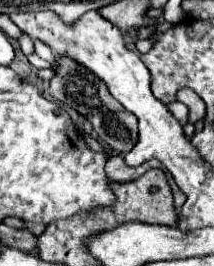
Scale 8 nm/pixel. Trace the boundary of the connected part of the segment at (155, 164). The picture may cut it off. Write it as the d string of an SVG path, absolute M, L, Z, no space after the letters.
M112 156L106 162L106 174L112 182L132 182L136 178L140 178L144 172L152 170L152 168L162 168L162 164L158 160L150 160L138 168L130 168L124 164L122 156Z

